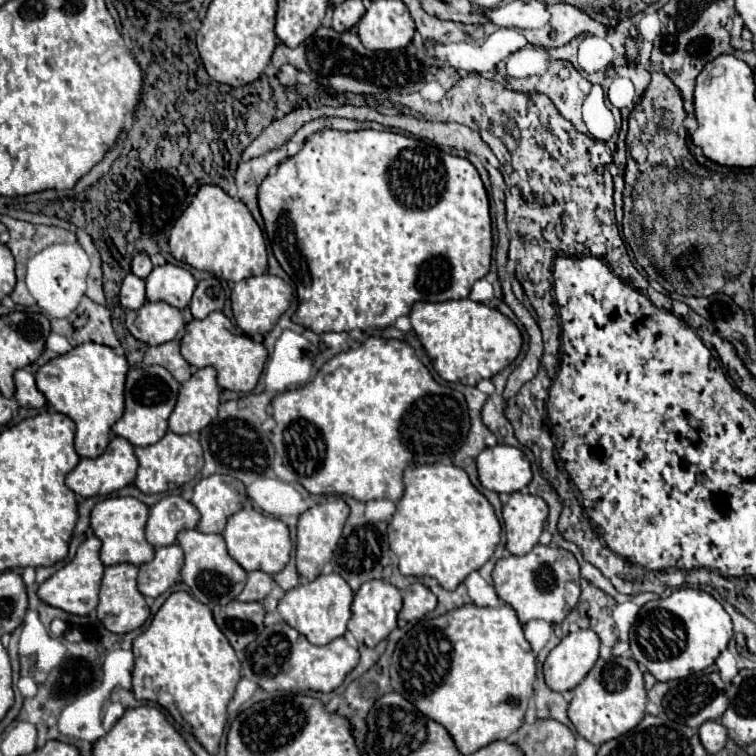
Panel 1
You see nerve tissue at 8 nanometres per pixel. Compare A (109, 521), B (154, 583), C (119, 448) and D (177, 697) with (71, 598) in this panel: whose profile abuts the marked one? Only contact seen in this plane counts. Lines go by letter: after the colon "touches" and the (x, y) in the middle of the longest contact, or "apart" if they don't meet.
A: touches (100, 549)
B: apart
C: apart
D: apart

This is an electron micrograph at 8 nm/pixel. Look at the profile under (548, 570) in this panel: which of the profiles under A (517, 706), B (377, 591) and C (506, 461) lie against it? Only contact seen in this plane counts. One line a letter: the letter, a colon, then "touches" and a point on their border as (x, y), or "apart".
A: touches (514, 610)
B: apart
C: apart

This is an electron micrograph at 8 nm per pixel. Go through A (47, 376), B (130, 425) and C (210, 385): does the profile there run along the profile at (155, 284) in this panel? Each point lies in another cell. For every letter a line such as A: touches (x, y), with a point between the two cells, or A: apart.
A: apart
B: apart
C: apart

